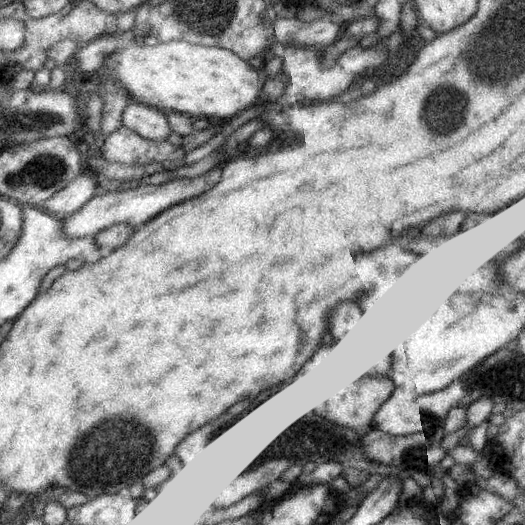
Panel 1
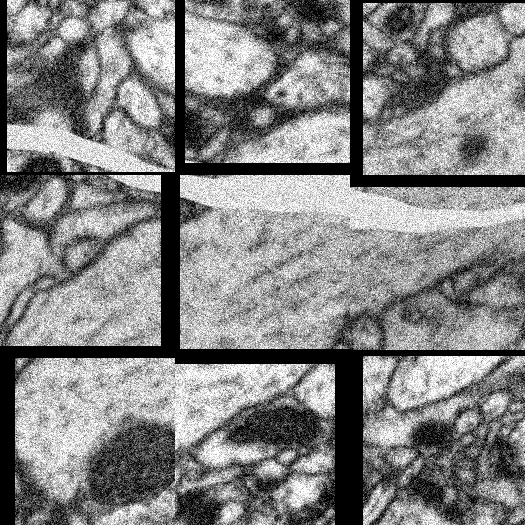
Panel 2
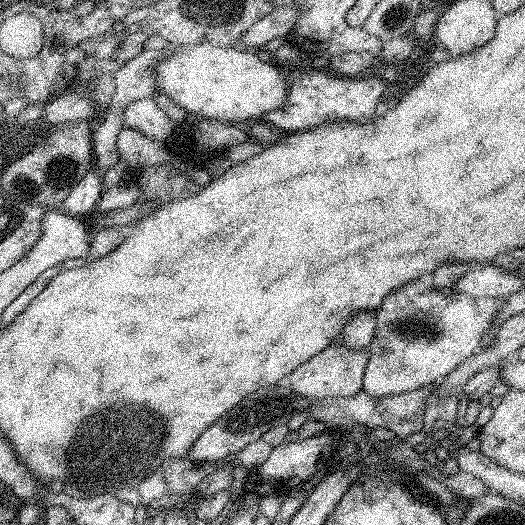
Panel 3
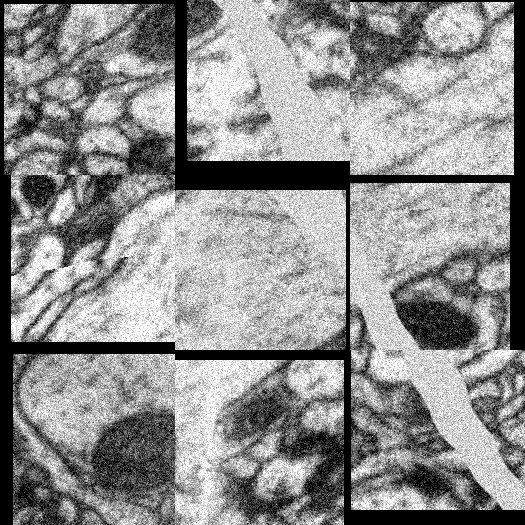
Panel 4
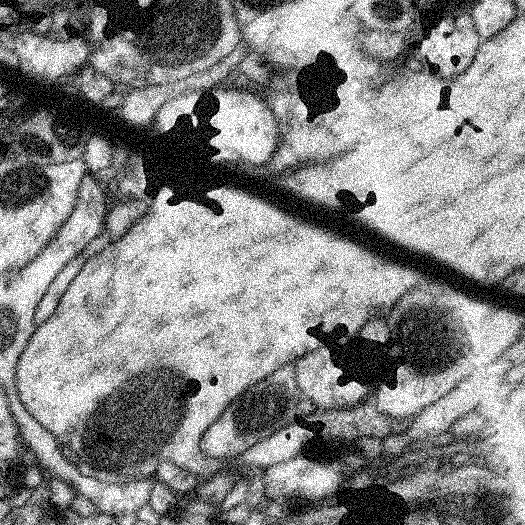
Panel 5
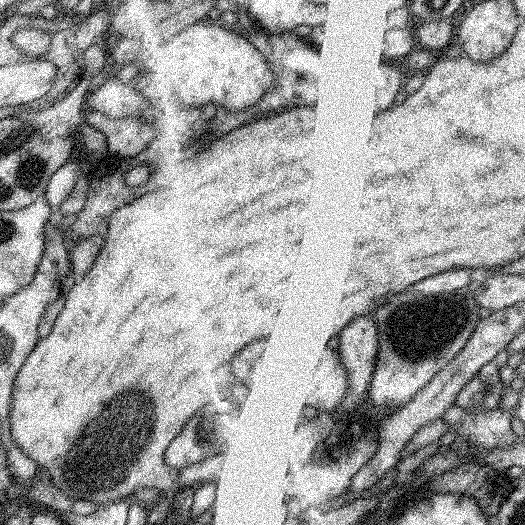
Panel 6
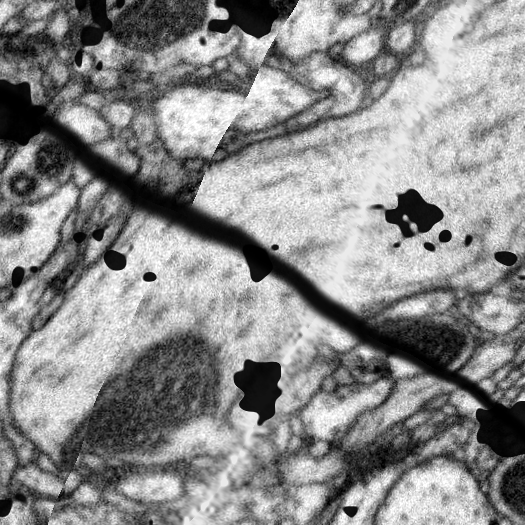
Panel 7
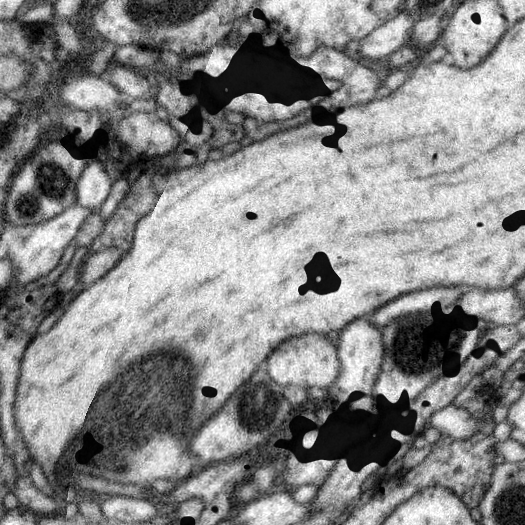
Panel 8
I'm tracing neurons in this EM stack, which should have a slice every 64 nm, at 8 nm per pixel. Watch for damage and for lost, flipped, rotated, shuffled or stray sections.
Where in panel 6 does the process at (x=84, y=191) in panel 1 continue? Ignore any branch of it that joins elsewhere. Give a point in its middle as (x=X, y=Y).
(x=61, y=184)

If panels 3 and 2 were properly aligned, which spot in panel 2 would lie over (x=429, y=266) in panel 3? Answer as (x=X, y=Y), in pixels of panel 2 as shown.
(x=445, y=278)

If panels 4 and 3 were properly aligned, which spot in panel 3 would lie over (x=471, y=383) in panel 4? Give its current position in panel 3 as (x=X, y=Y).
(x=430, y=406)

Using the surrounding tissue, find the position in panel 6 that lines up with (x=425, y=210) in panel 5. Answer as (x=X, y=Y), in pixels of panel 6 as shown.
(x=462, y=191)

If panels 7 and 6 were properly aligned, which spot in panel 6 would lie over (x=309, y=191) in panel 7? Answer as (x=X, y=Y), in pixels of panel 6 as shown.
(x=275, y=188)

